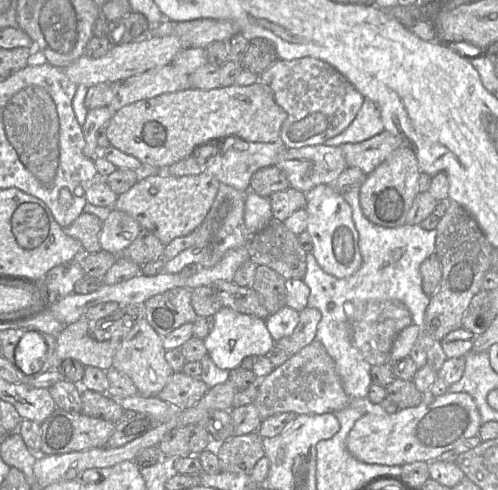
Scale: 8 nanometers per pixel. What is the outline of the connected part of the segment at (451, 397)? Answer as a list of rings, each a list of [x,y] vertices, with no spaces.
[[[446,392],[441,396],[429,396],[418,406],[400,409],[394,414],[385,413],[380,406],[360,417],[348,434],[346,446],[357,460],[367,464],[402,467],[417,461],[429,462],[438,459],[446,451],[456,448],[464,440],[477,436],[482,425],[481,417],[473,398],[465,392]]]

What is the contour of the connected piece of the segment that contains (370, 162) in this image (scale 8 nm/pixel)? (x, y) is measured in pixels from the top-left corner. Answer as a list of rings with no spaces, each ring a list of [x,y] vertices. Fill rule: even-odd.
[[[384,130],[360,143],[339,145],[348,167],[361,169],[367,176],[397,148],[403,145],[400,137]]]

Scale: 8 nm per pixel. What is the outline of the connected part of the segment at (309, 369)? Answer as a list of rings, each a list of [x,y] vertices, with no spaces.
[[[315,339],[298,353],[291,355],[282,365],[258,382],[258,395],[254,401],[261,419],[292,412],[302,414],[323,414],[345,408],[350,397],[344,391],[335,362],[323,344]]]

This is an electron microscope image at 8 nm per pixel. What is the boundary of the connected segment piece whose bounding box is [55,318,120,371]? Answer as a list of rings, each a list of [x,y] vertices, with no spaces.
[[[86,318],[64,326],[55,340],[56,361],[75,359],[85,367],[95,367],[103,371],[112,368],[114,355],[119,348],[120,340],[92,339],[89,335],[89,321]]]

